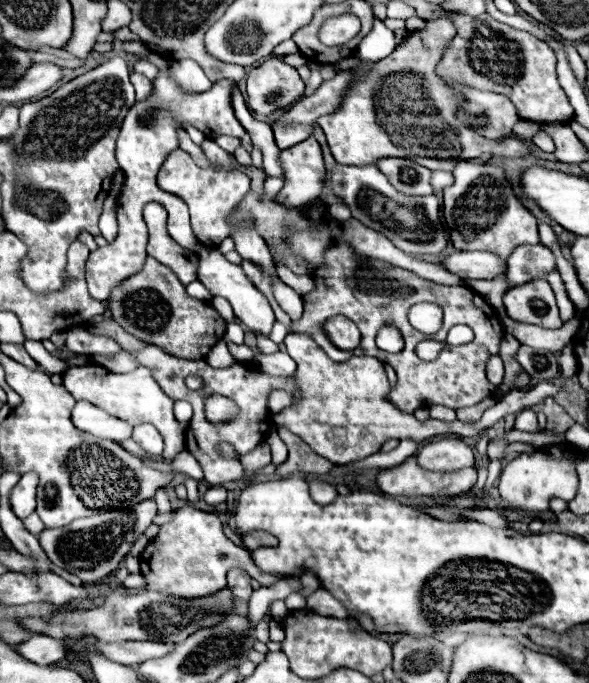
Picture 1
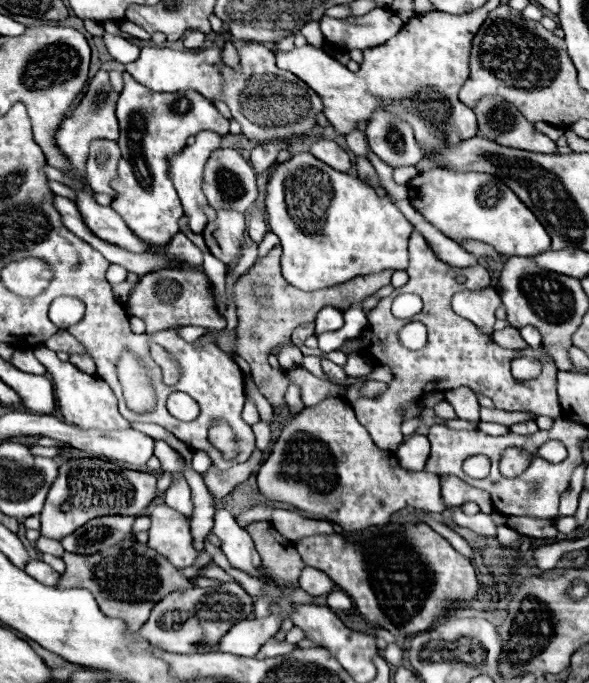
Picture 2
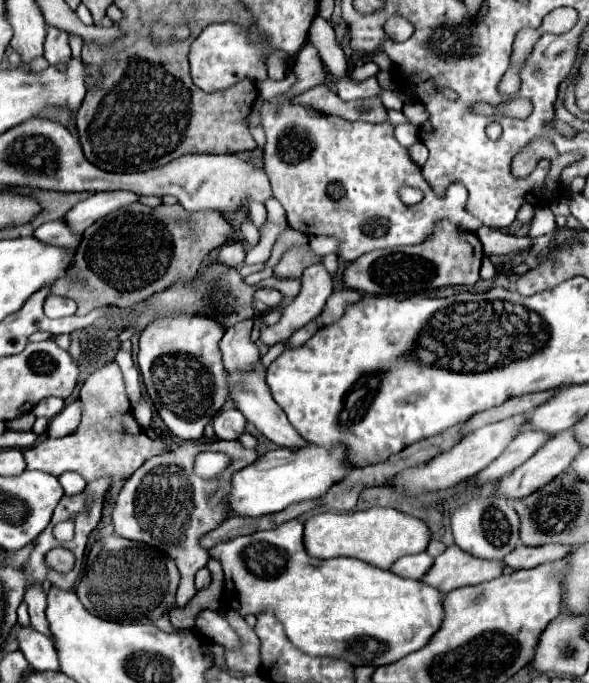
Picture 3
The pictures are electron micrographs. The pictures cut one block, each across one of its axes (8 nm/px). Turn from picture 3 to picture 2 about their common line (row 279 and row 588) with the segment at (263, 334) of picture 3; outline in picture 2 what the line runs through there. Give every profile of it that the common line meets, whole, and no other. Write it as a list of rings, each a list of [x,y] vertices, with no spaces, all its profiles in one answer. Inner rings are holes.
[[[304,568],[302,576],[300,576],[300,588],[306,590],[312,596],[326,596],[332,592],[334,582],[320,570],[312,570],[312,568]]]

